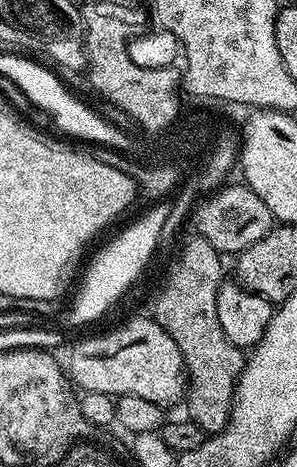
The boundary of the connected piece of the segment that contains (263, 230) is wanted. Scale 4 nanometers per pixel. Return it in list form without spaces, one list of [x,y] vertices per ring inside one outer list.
[[[243,183],[225,184],[215,192],[209,192],[195,206],[190,216],[191,224],[196,224],[195,232],[210,243],[222,255],[239,255],[243,249],[258,243],[274,227],[274,218],[270,207],[254,195],[254,191]]]

